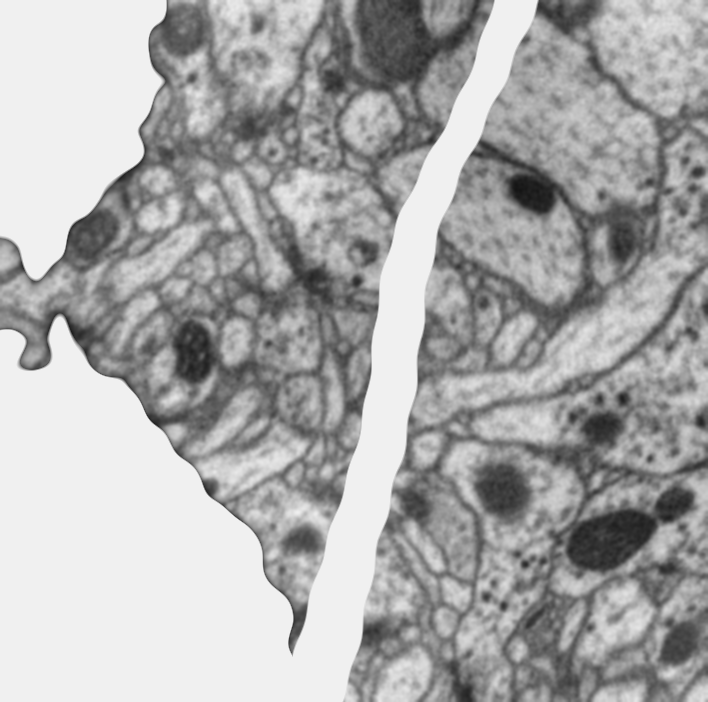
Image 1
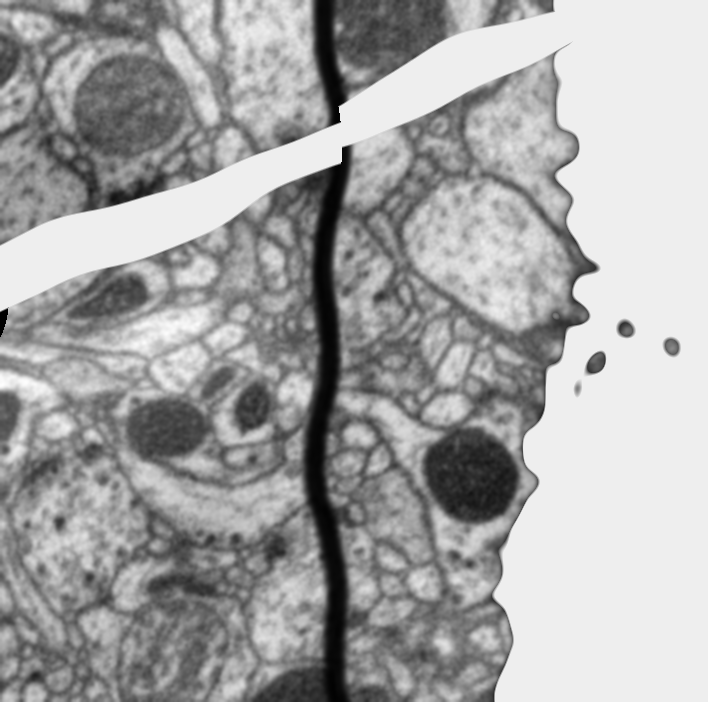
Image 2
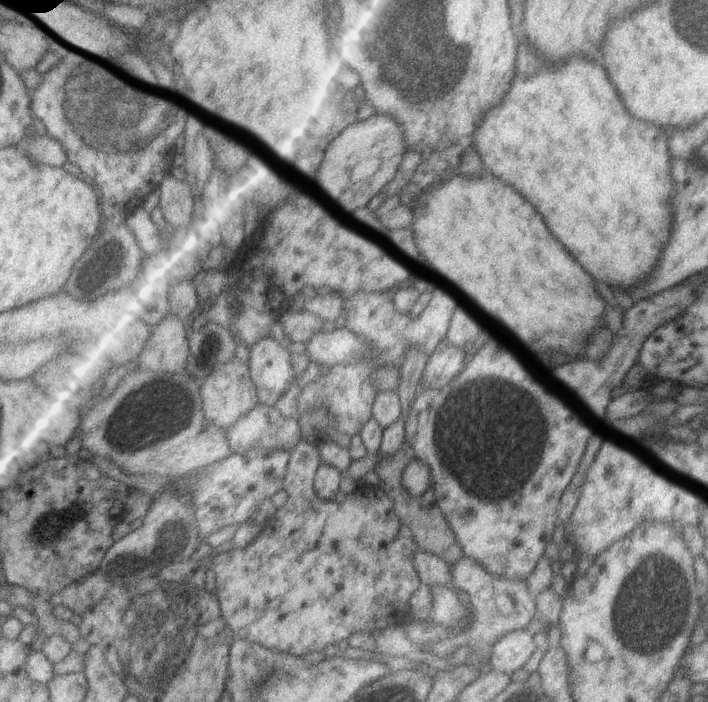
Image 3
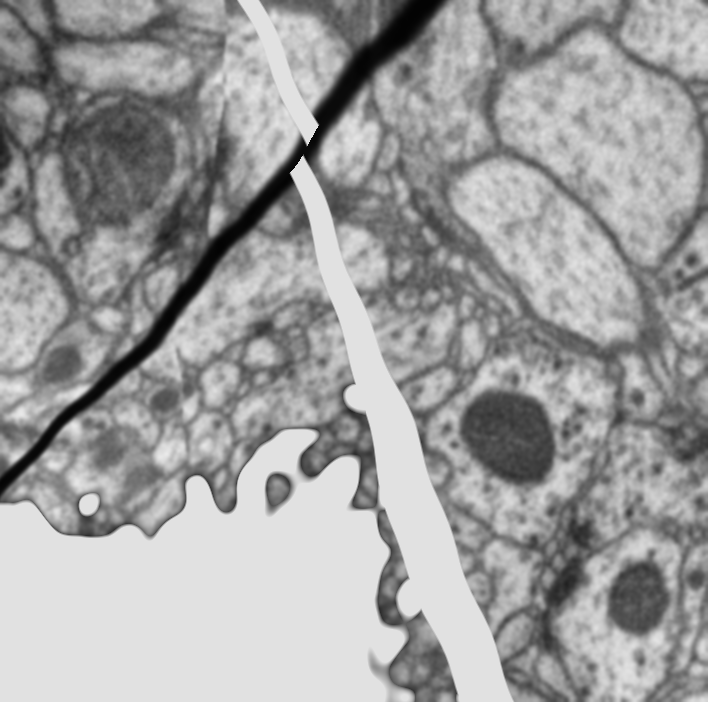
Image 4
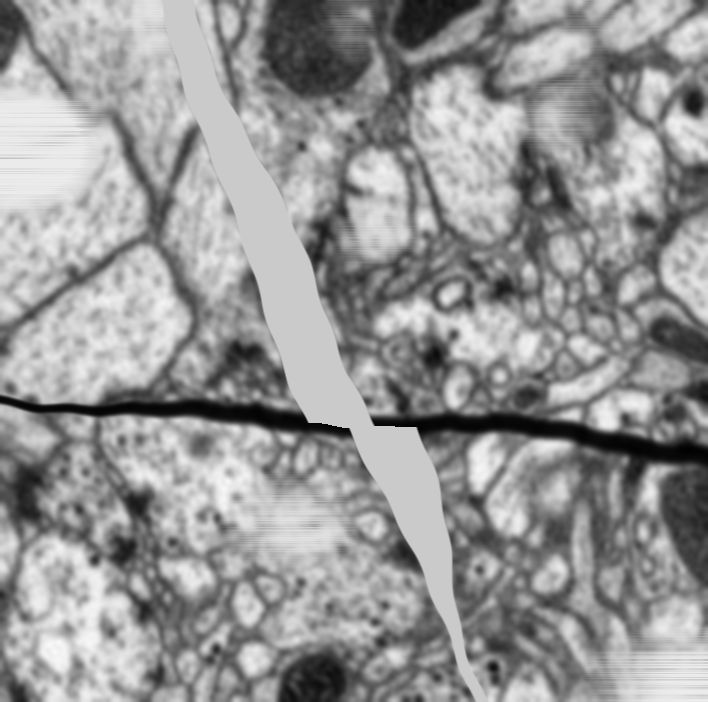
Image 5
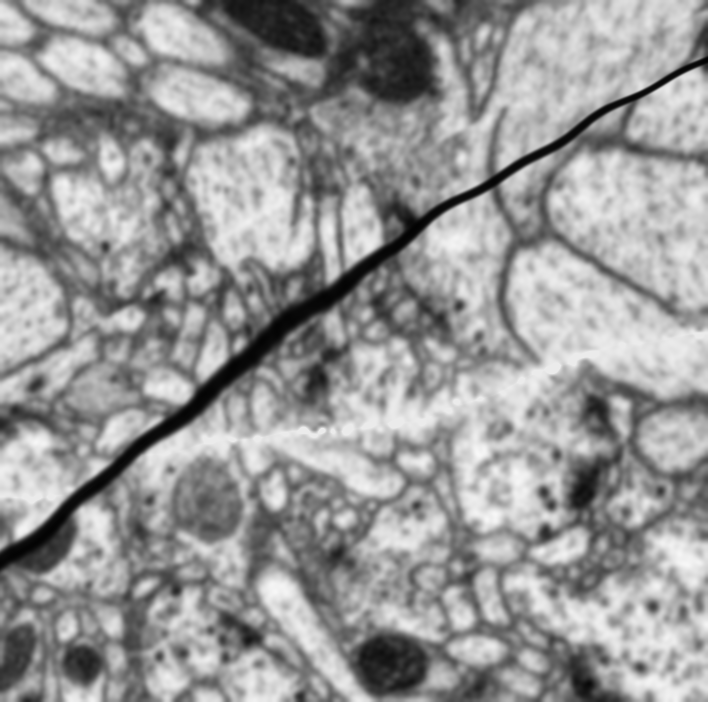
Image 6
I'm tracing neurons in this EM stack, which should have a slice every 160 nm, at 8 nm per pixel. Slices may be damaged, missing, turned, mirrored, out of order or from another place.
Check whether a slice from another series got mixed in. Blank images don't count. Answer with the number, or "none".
none

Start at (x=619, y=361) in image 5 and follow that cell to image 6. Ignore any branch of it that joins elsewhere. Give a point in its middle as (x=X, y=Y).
(x=384, y=481)

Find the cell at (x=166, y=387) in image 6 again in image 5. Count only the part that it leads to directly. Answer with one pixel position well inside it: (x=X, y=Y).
(x=588, y=353)

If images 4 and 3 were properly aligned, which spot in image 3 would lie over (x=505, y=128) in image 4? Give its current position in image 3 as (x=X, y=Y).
(x=506, y=176)

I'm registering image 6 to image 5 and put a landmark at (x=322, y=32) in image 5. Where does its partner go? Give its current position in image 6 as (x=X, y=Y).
(x=382, y=51)

